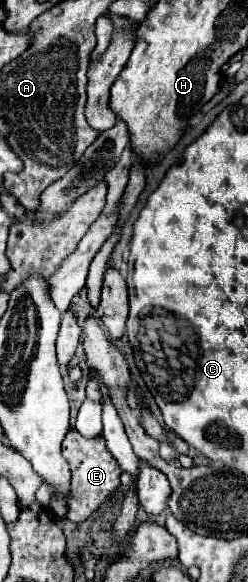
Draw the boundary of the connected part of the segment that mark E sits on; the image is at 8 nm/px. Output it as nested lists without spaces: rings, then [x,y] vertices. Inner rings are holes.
[[[70,429],[66,433],[64,441],[62,441],[62,453],[64,453],[64,459],[70,465],[70,471],[72,471],[70,491],[68,491],[68,497],[66,497],[68,519],[74,521],[74,523],[82,523],[82,521],[90,519],[100,507],[114,500],[114,495],[121,485],[120,475],[122,470],[108,451],[108,447],[104,445],[102,435],[94,437],[94,439],[86,439],[76,429]]]

